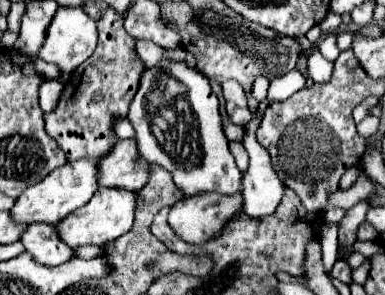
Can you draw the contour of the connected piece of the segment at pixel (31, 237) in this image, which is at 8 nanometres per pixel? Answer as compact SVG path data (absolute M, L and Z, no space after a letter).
M29 224L19 238L25 252L43 266L57 266L73 258L73 250L53 236L53 228L49 224Z

